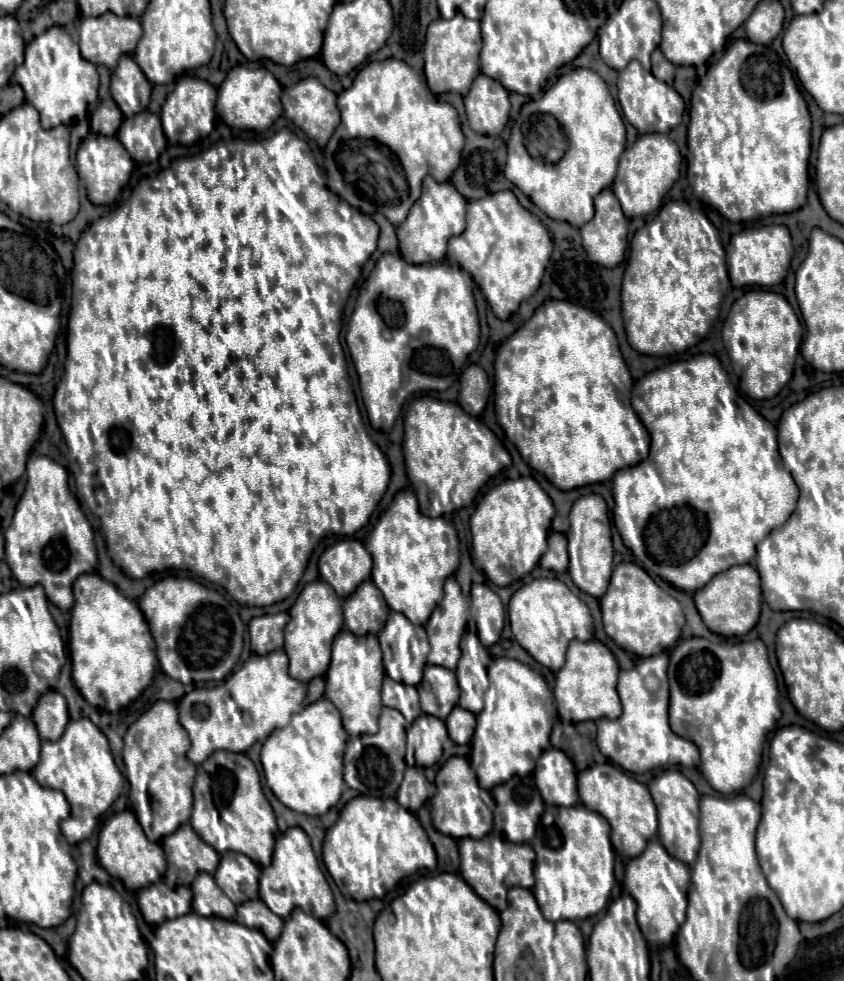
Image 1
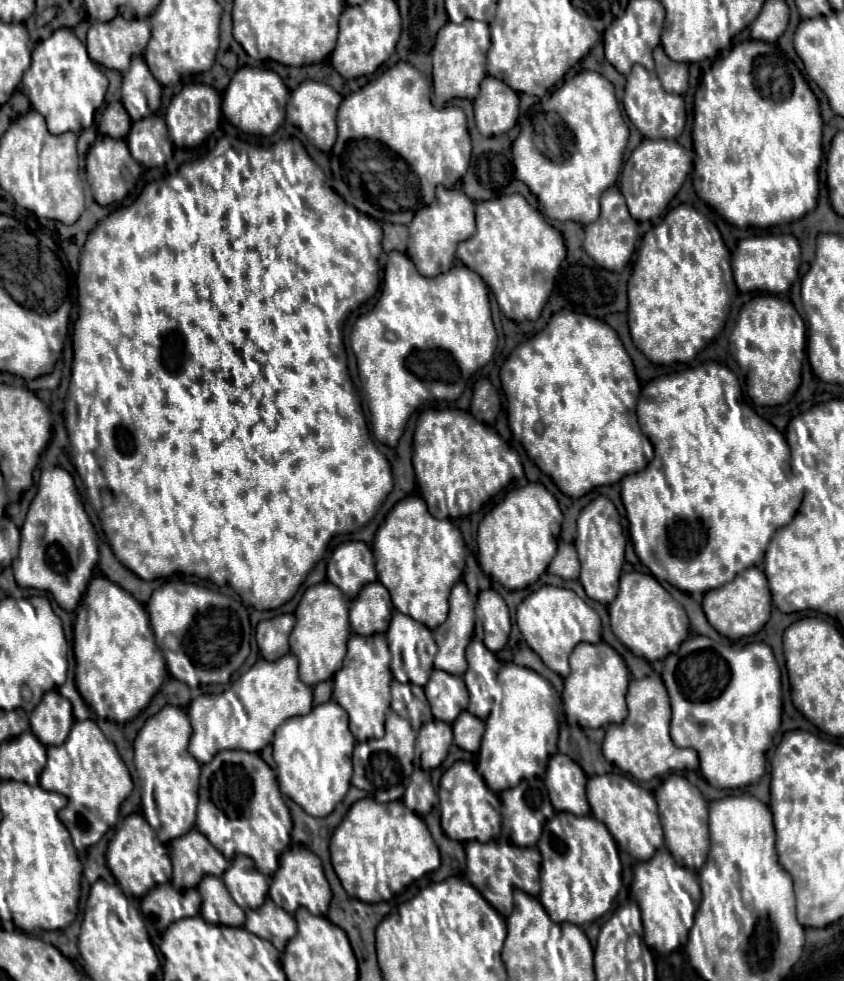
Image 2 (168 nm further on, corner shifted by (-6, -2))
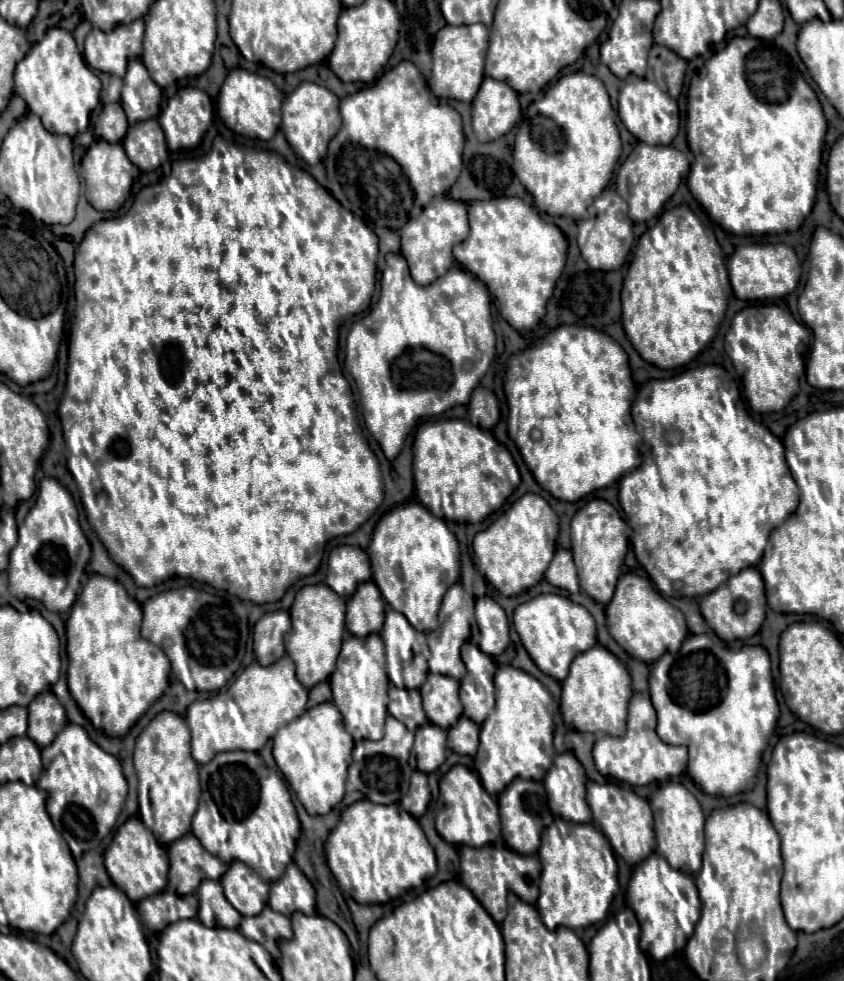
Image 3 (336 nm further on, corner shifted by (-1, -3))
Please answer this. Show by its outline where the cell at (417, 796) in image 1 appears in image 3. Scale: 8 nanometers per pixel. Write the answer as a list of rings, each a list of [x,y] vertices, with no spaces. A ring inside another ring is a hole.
[[[416,771],[412,775],[412,783],[410,783],[410,791],[402,797],[400,805],[404,811],[408,811],[410,815],[414,817],[422,817],[426,807],[428,807],[428,801],[430,801],[430,789],[428,789],[428,781],[426,781],[426,775]]]

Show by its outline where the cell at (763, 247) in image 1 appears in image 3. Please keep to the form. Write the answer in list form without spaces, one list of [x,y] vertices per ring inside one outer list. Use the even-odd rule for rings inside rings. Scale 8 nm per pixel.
[[[784,243],[768,245],[740,245],[728,257],[728,275],[734,289],[734,295],[744,301],[764,301],[780,299],[792,293],[800,281],[800,263],[792,247]]]

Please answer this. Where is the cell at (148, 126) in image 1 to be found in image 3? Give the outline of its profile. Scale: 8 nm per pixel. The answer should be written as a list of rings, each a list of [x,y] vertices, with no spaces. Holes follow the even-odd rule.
[[[156,119],[132,125],[122,145],[128,159],[142,171],[154,171],[169,159],[164,133]]]

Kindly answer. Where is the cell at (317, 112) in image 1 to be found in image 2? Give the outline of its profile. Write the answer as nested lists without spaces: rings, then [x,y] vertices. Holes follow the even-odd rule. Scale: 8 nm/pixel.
[[[305,80],[291,91],[289,104],[286,106],[286,121],[295,124],[319,150],[329,152],[337,138],[337,108],[341,104],[341,94],[331,86],[315,80]]]

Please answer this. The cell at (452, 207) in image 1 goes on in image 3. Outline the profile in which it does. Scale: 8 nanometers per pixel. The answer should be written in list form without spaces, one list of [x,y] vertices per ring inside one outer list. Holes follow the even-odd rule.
[[[434,197],[428,207],[420,213],[420,217],[412,219],[402,227],[402,257],[410,265],[412,279],[418,285],[430,285],[434,279],[442,277],[454,263],[452,247],[456,243],[462,243],[468,237],[468,215],[466,205],[462,201],[454,201],[450,197]]]

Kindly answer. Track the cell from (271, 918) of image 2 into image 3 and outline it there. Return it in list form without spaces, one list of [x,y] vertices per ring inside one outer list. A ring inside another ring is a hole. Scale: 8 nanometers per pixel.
[[[264,907],[264,911],[260,915],[254,917],[244,917],[242,925],[240,925],[240,933],[256,943],[260,943],[274,959],[280,959],[280,941],[290,939],[292,927],[290,927],[290,919],[282,913],[272,911],[270,907]]]

